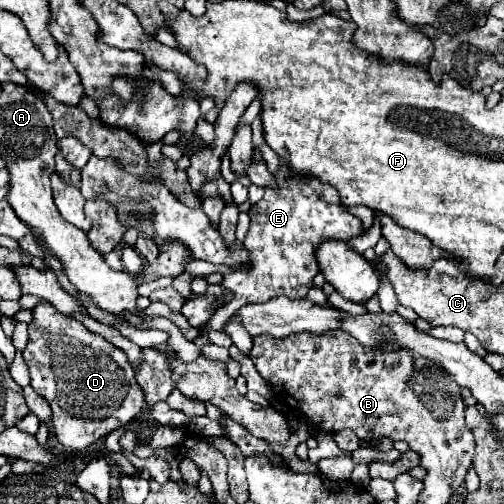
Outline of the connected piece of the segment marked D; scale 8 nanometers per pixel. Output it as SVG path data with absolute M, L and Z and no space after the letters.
M40 301L32 309L32 323L28 325L28 333L30 339L26 349L22 351L22 357L30 369L30 385L38 395L42 395L50 403L54 433L64 447L82 451L96 439L108 435L118 427L124 427L140 411L146 409L144 393L136 383L134 369L130 367L126 353L122 353L118 347L98 337L96 333L88 331L78 319L58 313L56 307L48 301Z

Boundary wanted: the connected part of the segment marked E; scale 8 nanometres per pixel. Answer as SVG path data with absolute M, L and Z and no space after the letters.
M280 159L280 171L276 173L276 181L280 185L280 191L274 191L272 187L266 187L266 193L262 201L252 205L248 209L250 215L250 229L246 235L246 249L250 251L252 269L248 273L244 271L232 271L224 275L222 285L232 289L236 293L234 301L226 303L212 316L207 326L211 330L221 330L224 323L242 305L248 303L266 303L272 297L286 295L290 299L302 299L306 297L308 289L312 287L314 275L320 271L318 261L314 255L314 247L318 241L324 239L354 239L364 233L362 221L340 207L338 191L334 191L330 185L322 185L318 179L310 177L308 183L298 181L296 173L290 173L286 167L286 159Z

